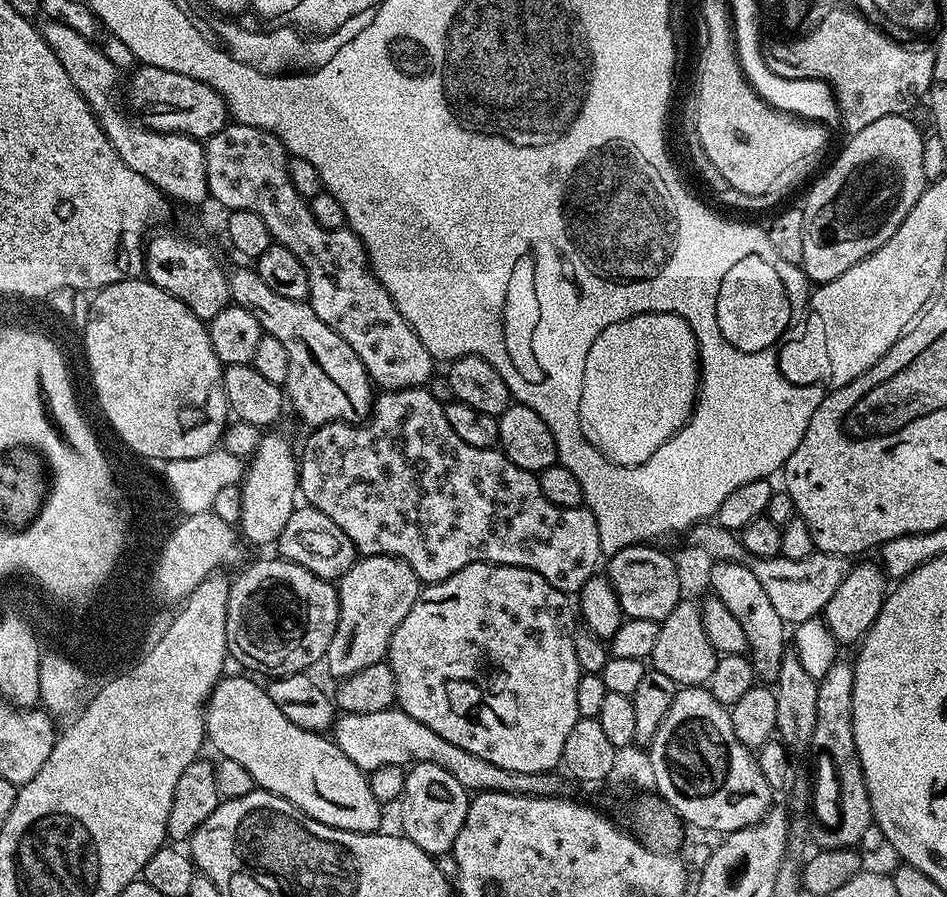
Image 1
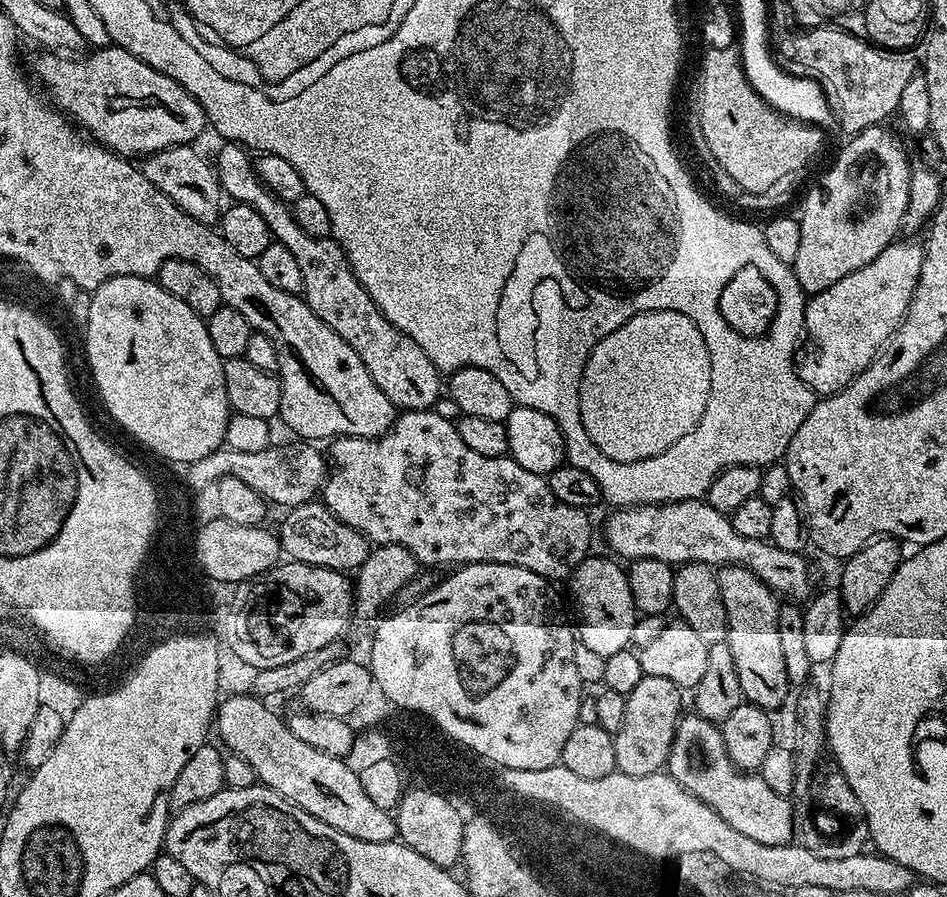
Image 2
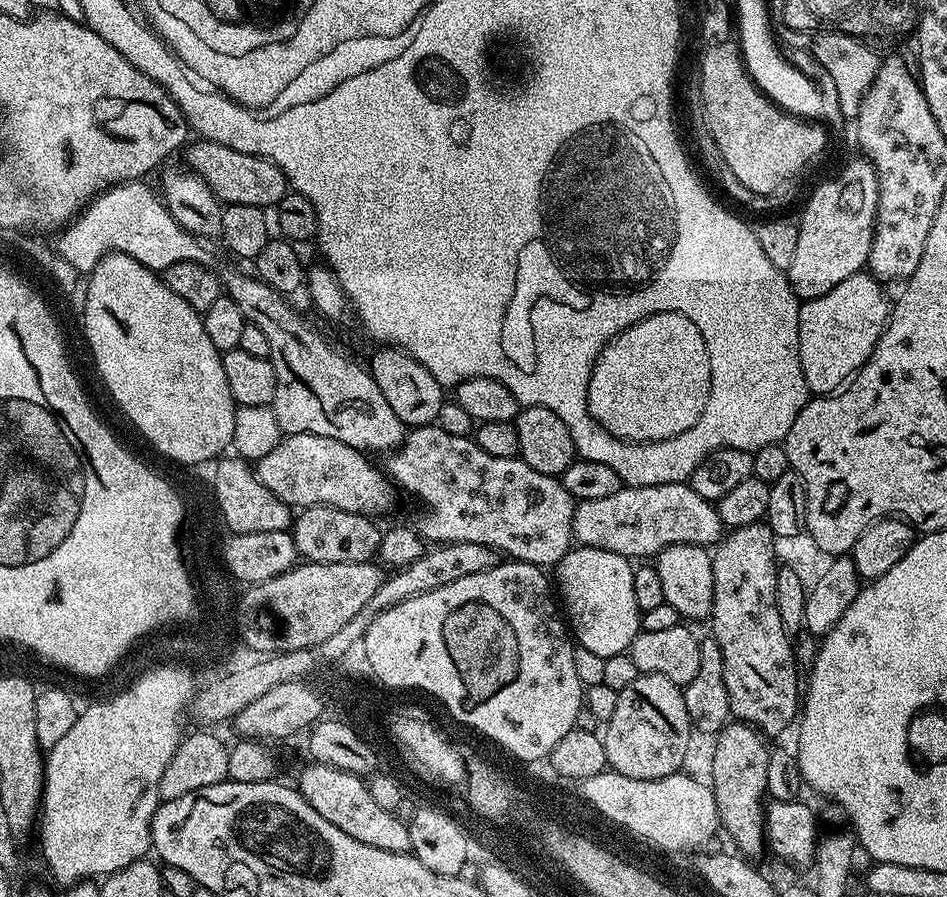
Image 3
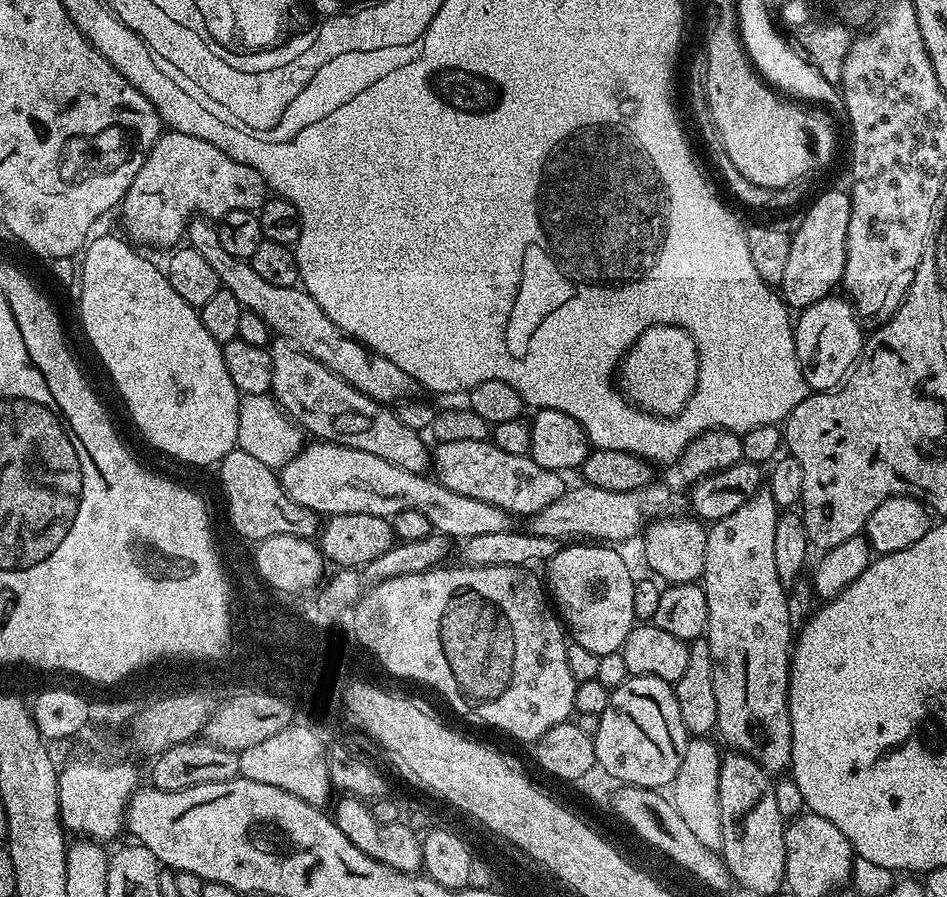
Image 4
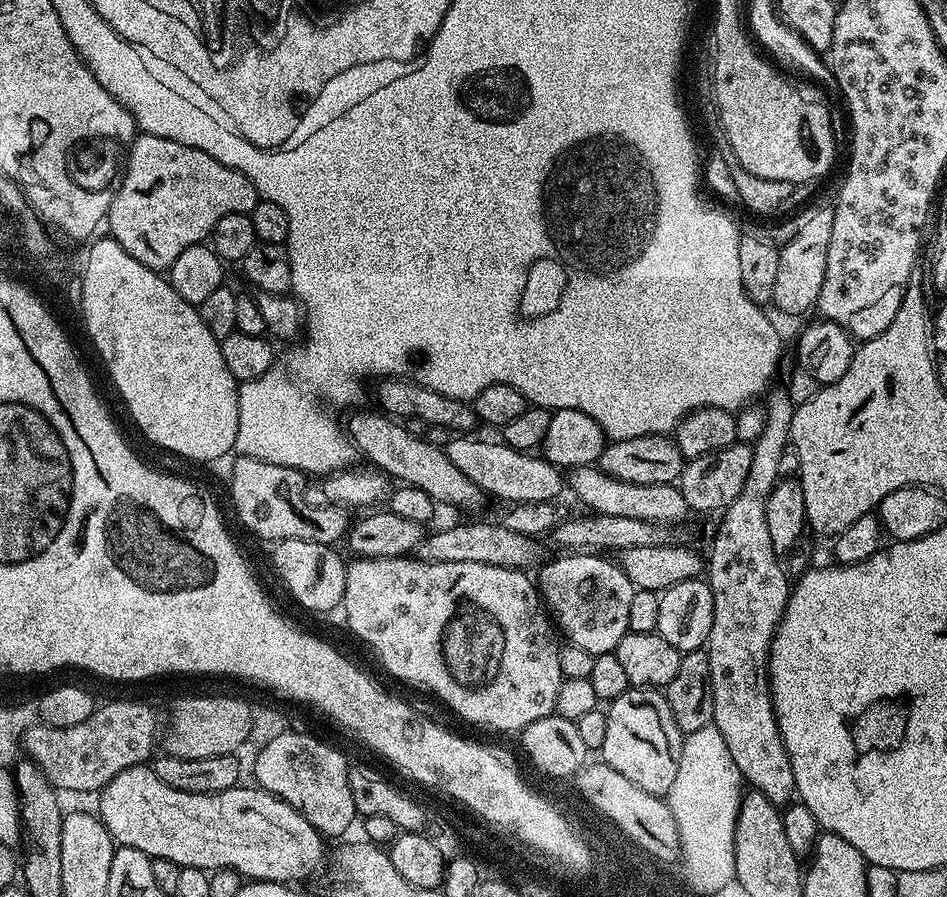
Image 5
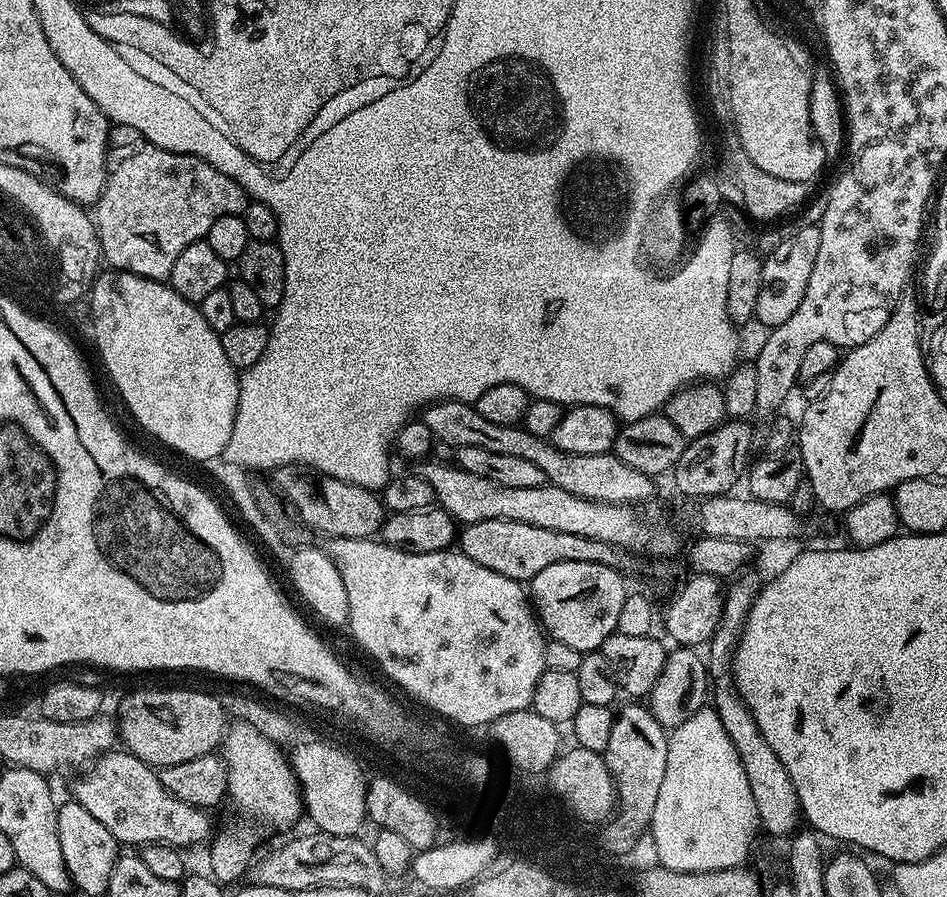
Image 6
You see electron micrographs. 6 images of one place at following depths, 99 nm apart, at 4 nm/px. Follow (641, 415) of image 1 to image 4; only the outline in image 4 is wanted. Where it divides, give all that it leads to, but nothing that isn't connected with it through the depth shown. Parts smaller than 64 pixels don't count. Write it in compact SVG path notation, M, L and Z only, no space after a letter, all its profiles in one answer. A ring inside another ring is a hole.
M652 322L622 348L612 370L608 372L608 394L618 396L626 408L654 418L658 422L682 422L684 412L700 392L702 350L694 330L682 322Z

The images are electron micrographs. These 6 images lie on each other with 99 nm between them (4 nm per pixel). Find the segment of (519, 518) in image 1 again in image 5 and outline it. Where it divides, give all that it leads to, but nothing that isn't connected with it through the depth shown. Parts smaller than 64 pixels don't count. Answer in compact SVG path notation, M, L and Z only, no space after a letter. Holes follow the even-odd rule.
M460 434L452 438L446 451L450 462L474 482L489 497L497 496L500 500L509 500L509 505L517 504L542 504L555 501L560 491L565 491L566 480L562 477L561 469L543 455L520 452L509 444L492 440L471 440L473 437L468 434Z

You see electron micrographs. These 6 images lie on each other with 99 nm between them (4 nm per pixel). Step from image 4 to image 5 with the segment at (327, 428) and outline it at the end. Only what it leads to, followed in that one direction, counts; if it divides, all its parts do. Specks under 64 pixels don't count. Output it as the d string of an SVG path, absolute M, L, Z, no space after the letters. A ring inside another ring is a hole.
M379 410L373 412L356 412L353 411L349 418L348 424L346 420L346 431L349 440L356 445L356 451L361 457L364 456L369 465L380 469L385 476L393 481L399 482L401 485L409 484L418 490L426 490L426 494L430 494L430 498L435 500L437 505L453 504L456 508L476 508L483 500L486 500L486 493L478 486L474 486L474 482L470 482L470 478L466 478L466 474L462 474L462 470L458 470L458 466L454 466L454 462L450 462L447 451L438 445L432 445L424 436L416 436L410 429L405 426L399 419L389 418L385 413Z

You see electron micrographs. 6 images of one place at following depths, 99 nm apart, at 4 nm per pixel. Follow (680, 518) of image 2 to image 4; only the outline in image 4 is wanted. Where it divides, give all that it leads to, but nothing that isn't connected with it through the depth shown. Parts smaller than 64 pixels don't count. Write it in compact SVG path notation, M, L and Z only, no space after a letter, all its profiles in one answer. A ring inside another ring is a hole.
M653 482L644 488L629 492L615 492L602 490L593 484L577 483L577 488L569 487L557 500L552 502L546 510L531 517L530 532L538 536L549 536L561 542L616 542L612 540L632 540L640 531L647 529L652 521L659 520L665 514L680 514L685 511L686 500L679 496L672 488L664 484Z

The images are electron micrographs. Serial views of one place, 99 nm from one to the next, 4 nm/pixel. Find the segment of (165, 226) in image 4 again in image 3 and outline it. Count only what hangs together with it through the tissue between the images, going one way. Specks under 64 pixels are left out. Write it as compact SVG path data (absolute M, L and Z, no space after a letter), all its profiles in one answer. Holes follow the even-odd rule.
M197 139L195 143L187 145L187 167L197 172L225 205L258 206L272 210L290 191L286 174L282 174L282 170L274 162L254 154L242 154L238 150L230 150L230 146L222 146L218 142Z

